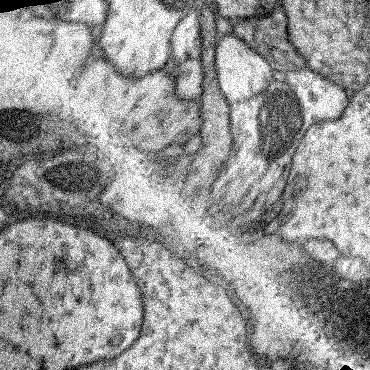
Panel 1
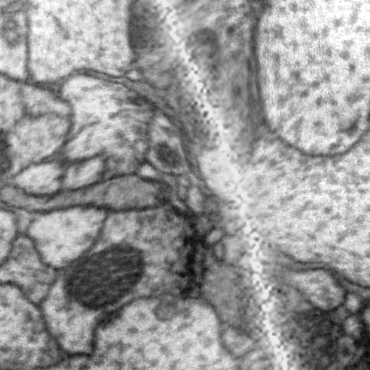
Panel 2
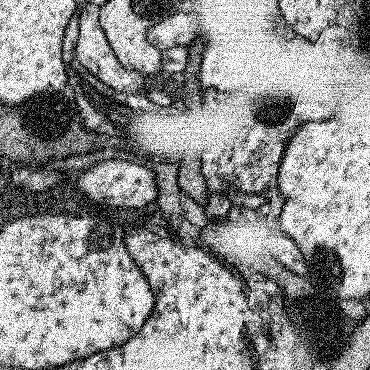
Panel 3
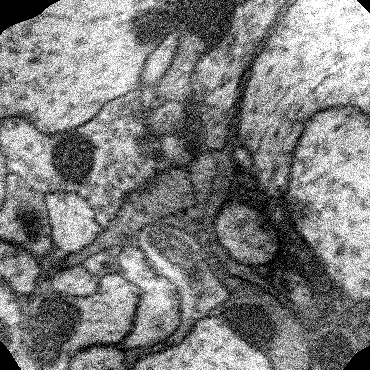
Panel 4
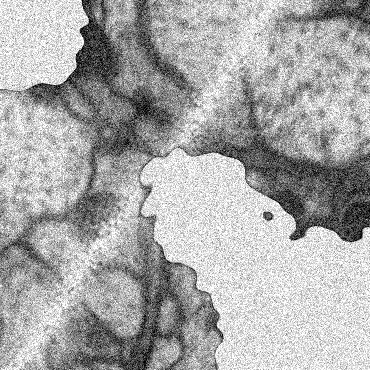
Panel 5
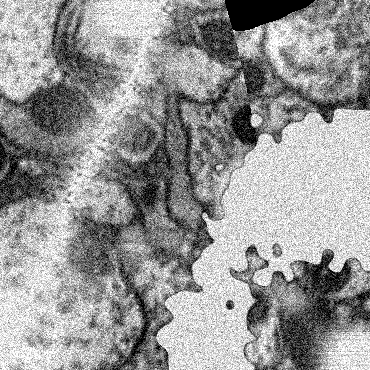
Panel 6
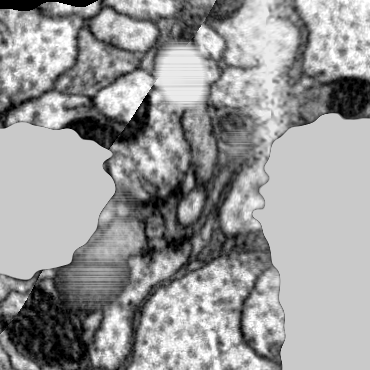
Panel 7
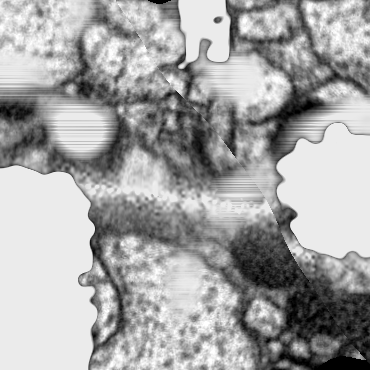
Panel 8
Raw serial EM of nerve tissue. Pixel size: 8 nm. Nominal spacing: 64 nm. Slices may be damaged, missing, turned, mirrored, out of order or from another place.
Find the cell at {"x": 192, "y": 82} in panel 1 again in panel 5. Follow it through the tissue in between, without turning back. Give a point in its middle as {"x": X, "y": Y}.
{"x": 170, "y": 317}

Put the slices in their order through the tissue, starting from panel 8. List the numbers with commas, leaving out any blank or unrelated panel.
8, 2, 1, 7, 5, 4, 3, 6

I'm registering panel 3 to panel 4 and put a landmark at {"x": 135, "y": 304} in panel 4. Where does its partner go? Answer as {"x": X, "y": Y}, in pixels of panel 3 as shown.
{"x": 117, "y": 51}

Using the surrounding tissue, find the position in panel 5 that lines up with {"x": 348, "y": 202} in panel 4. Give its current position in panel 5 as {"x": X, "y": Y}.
{"x": 310, "y": 101}

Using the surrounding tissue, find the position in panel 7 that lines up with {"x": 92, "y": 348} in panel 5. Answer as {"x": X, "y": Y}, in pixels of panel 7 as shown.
{"x": 117, "y": 54}

